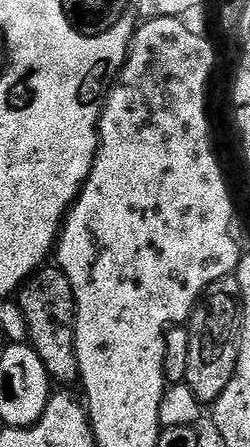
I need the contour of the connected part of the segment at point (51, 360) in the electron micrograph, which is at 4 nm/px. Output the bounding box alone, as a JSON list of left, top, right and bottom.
[18,264,80,388]

